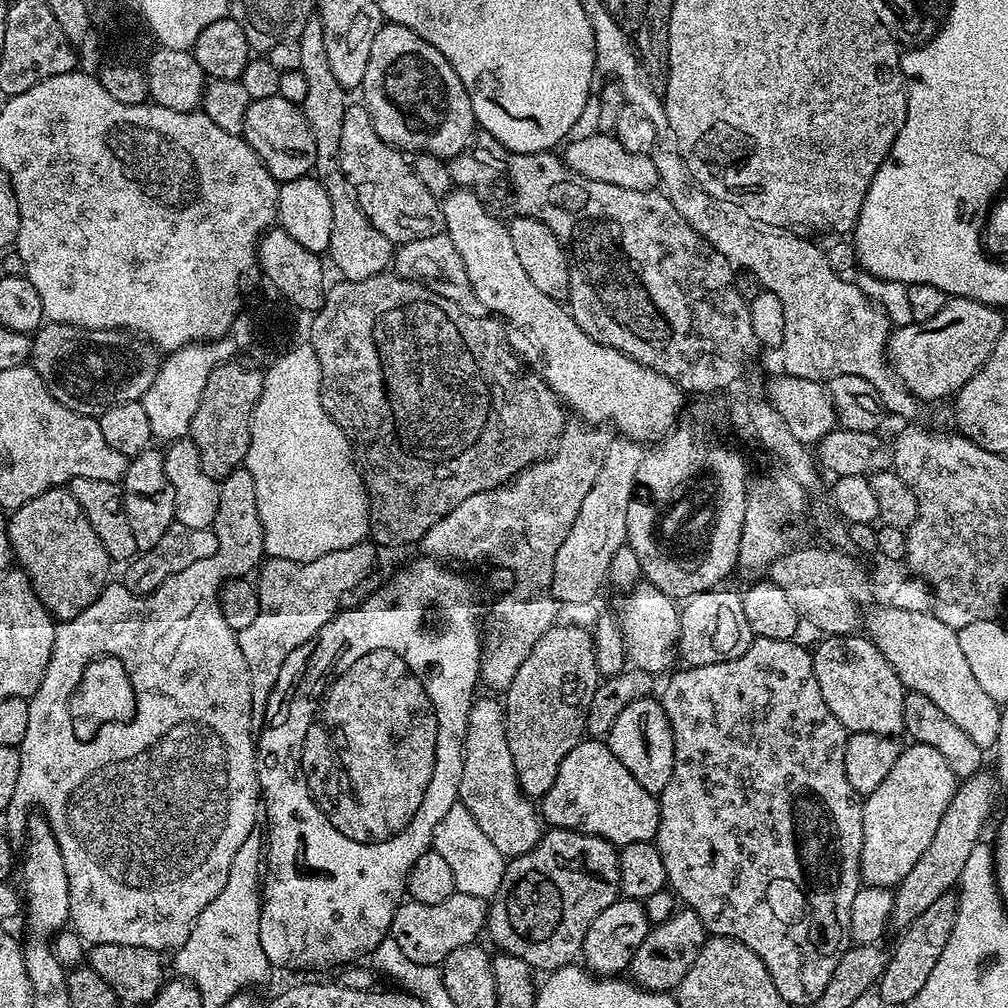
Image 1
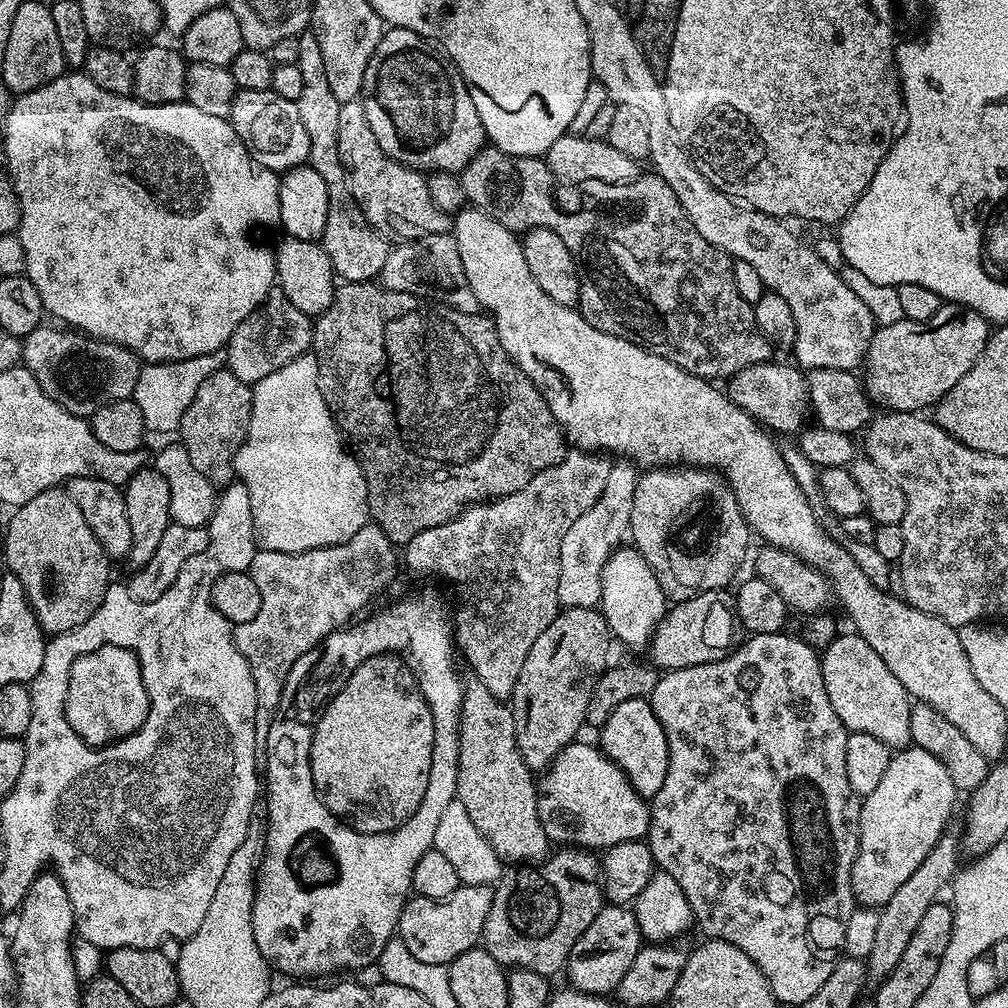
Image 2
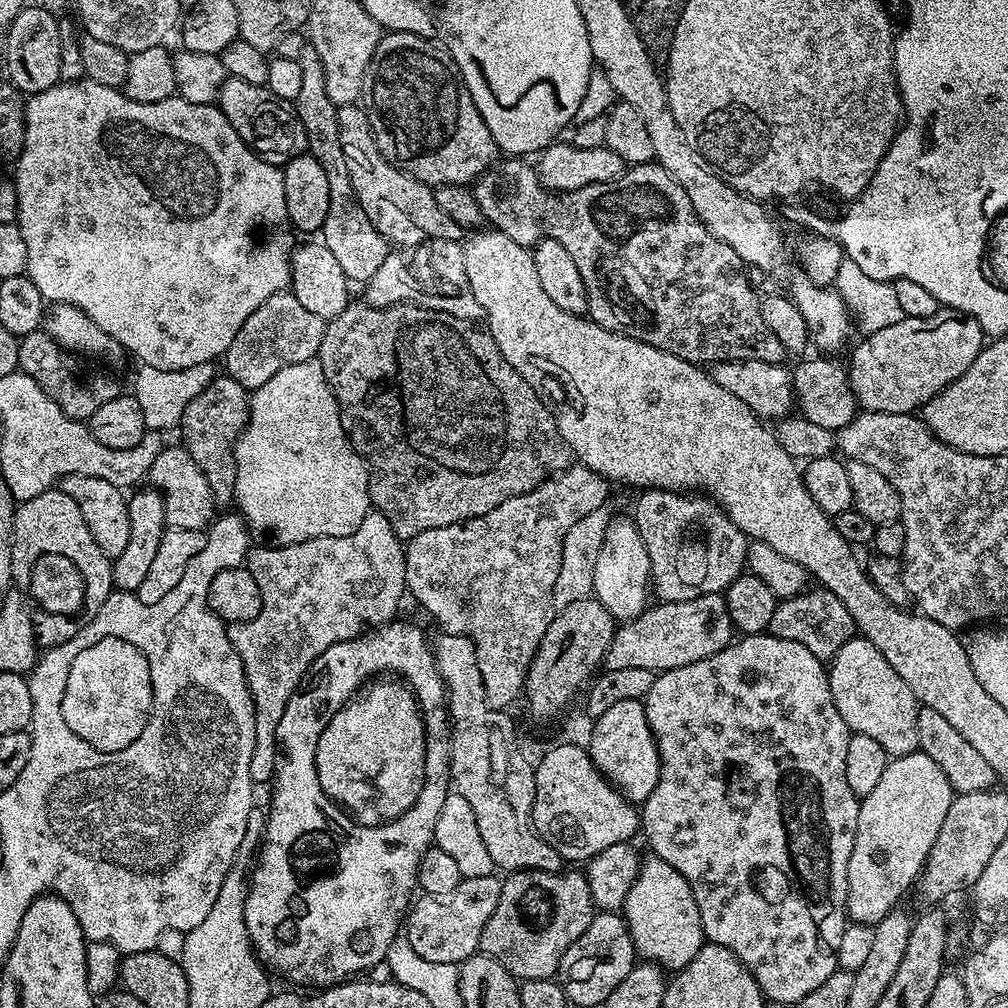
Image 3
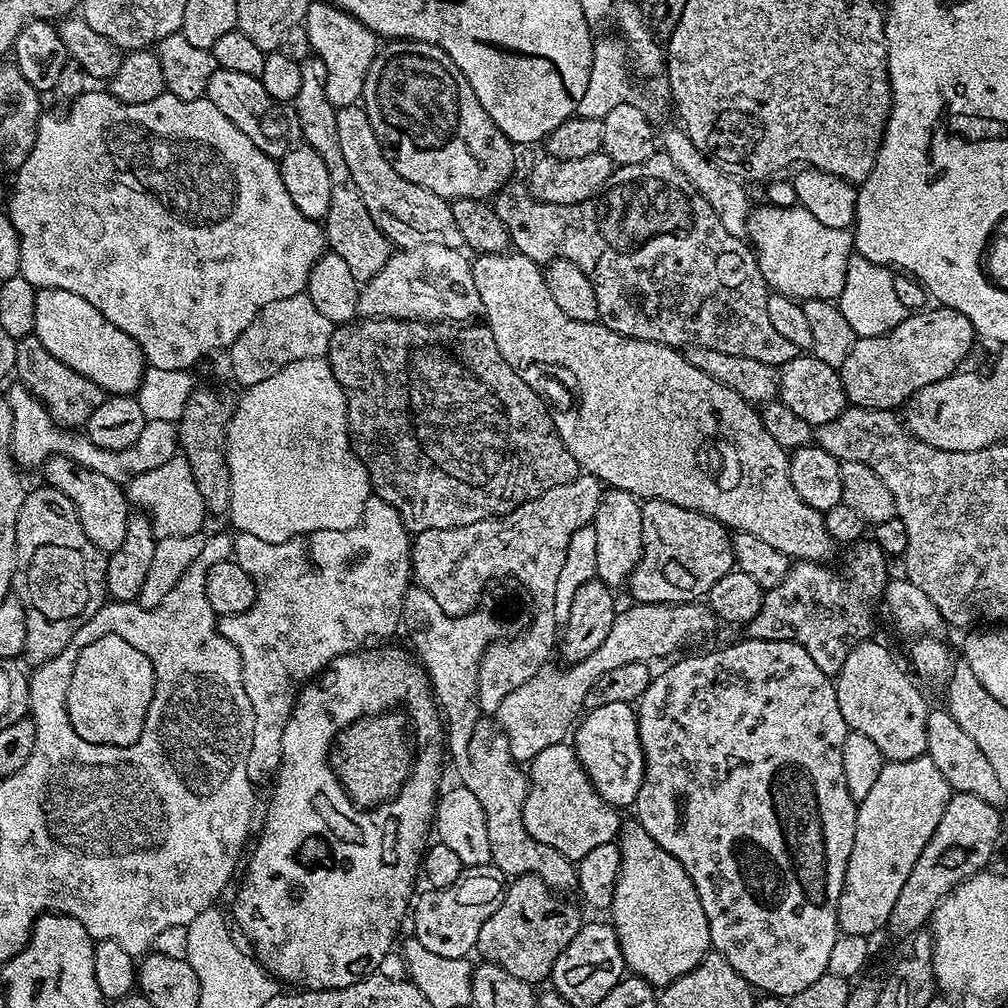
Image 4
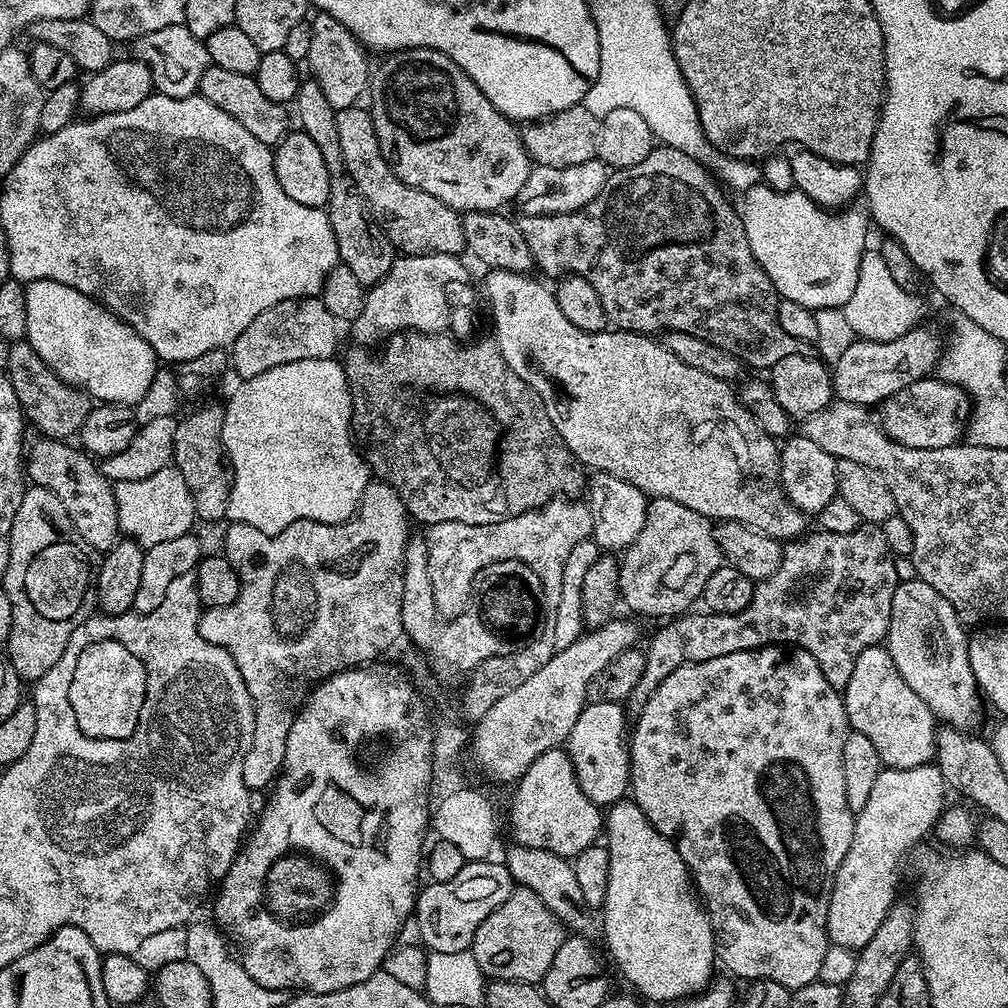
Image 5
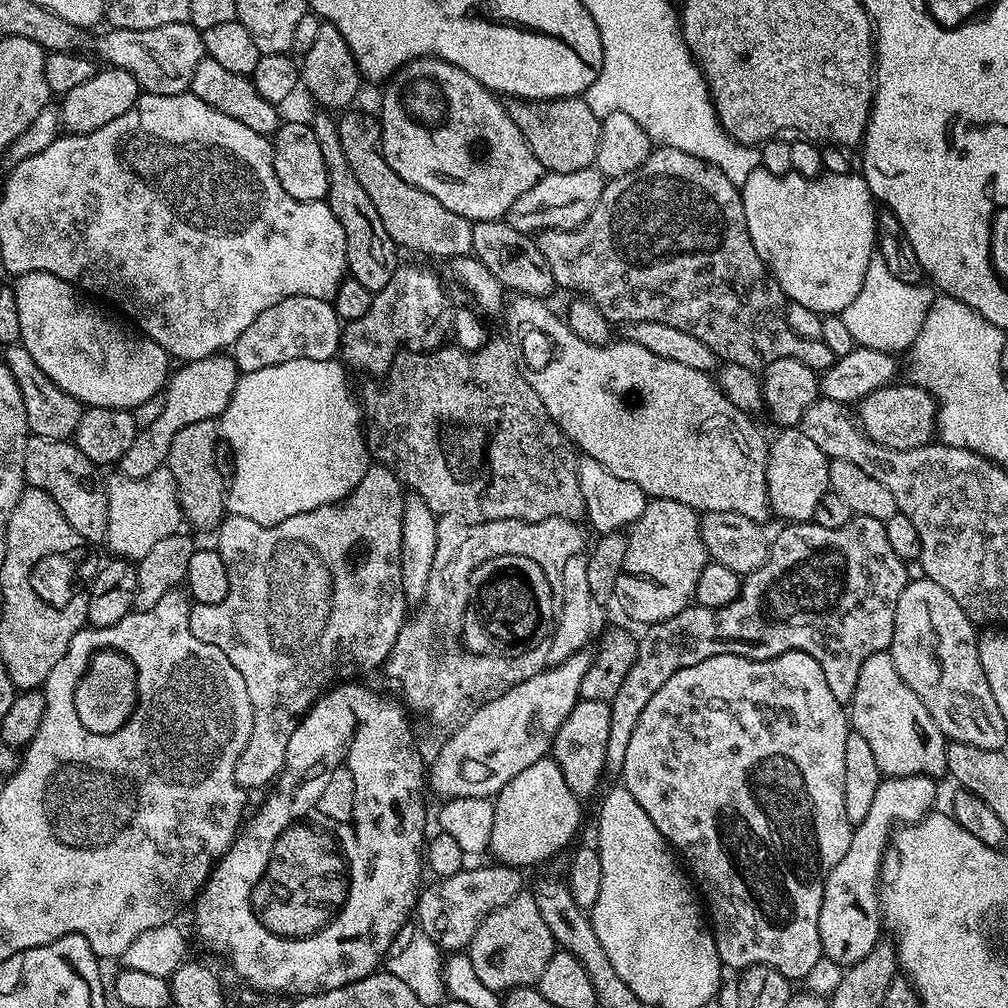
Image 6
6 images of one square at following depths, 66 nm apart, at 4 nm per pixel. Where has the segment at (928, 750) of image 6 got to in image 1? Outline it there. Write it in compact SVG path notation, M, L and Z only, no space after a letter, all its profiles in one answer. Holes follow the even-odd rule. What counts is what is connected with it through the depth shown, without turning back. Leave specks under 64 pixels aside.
M853 634L851 636L824 636L817 648L811 649L812 678L816 681L816 689L820 691L822 702L828 707L828 712L842 722L849 733L865 732L879 736L899 737L904 732L902 706L906 689L898 678L894 666L882 658L878 646L874 646L867 635Z

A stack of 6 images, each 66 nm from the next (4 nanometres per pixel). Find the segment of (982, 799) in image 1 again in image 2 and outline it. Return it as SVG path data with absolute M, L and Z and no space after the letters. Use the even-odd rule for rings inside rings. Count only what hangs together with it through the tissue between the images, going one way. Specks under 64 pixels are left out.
M951 832L942 834L917 870L910 874L906 882L902 882L902 886L898 886L898 891L893 897L881 905L873 947L864 960L865 975L870 984L872 982L874 986L879 985L894 970L894 966L898 964L903 951L906 950L907 943L910 942L911 935L918 928L918 922L922 920L930 905L939 899L939 892L947 889L959 871L958 854L960 855L959 837L955 837Z

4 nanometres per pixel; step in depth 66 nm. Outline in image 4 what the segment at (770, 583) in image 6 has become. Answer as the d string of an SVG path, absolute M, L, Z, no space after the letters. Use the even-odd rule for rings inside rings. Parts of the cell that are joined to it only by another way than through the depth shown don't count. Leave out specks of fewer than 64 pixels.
M865 538L859 544L851 545L848 556L848 577L843 580L834 569L828 568L827 563L817 562L814 560L797 560L791 565L786 574L786 578L782 578L782 582L778 582L778 586L767 589L764 593L764 601L762 602L762 610L758 610L756 617L746 626L746 632L753 640L789 640L795 644L801 644L806 650L806 654L810 654L810 658L814 658L814 662L818 662L818 670L822 670L822 674L826 674L829 678L835 676L842 670L842 662L846 662L846 658L850 655L850 650L854 650L854 646L858 646L863 640L869 639L873 635L872 632L872 607L883 597L884 588L888 585L890 573L888 573L889 561L886 559L884 552L871 539Z

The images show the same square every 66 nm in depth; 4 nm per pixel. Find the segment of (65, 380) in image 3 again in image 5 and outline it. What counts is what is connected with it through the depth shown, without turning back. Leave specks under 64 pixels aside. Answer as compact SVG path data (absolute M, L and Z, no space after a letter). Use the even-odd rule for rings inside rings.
M27 339L14 340L9 343L6 358L6 375L10 386L14 386L14 394L18 394L18 402L24 411L24 419L40 431L41 437L49 440L71 441L79 433L82 422L94 407L94 401L81 388L67 384L38 354L28 345Z

